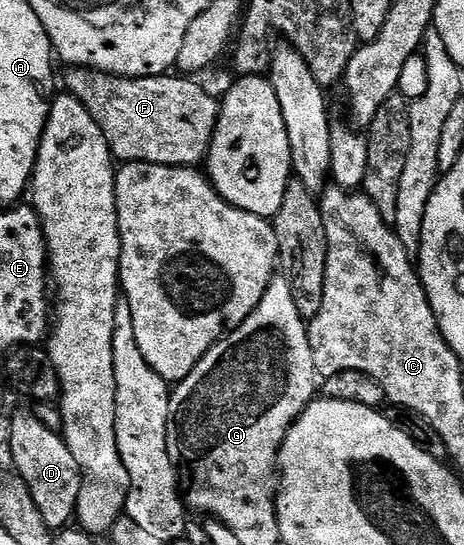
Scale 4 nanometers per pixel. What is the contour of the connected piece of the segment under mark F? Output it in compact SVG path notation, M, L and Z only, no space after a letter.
M70 68L67 71L65 91L69 95L75 96L80 102L84 102L84 106L88 110L88 114L92 114L92 118L96 118L96 126L100 126L100 130L104 130L104 138L110 147L110 155L118 162L148 162L149 164L163 164L164 166L176 166L177 168L189 168L198 166L206 159L206 155L210 153L210 143L214 137L216 130L216 122L218 121L218 110L220 107L217 99L213 100L200 85L197 79L187 78L185 75L163 74L160 76L114 76L110 72L98 72L94 68Z

